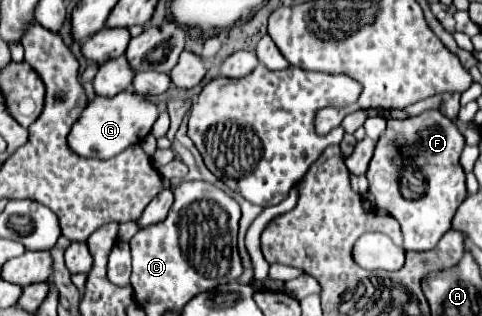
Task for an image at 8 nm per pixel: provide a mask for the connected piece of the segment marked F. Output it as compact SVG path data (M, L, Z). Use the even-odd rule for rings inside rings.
M428 110L424 114L418 114L418 116L412 116L406 120L388 120L384 134L378 138L374 156L372 156L368 172L366 172L366 178L370 182L368 190L374 194L376 206L384 206L390 212L390 216L394 216L400 222L406 250L416 250L416 252L432 250L438 244L438 240L442 238L442 234L450 230L450 220L452 220L456 208L466 198L466 178L464 178L464 170L458 162L462 148L464 148L464 136L460 134L458 126L438 110ZM404 158L412 158L412 164L406 164L406 168L402 168L402 172L400 172Z

